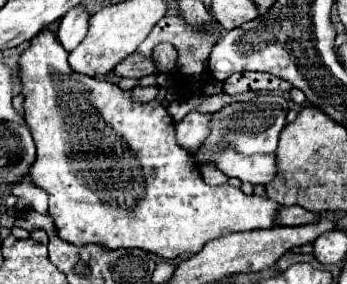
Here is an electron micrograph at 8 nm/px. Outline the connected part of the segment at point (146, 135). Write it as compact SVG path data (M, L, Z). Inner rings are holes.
M41 31L39 37L31 39L31 47L21 55L19 59L19 69L21 69L21 83L23 83L23 95L25 95L25 103L23 103L23 115L27 119L27 125L31 129L31 135L35 139L35 147L37 147L37 159L35 165L31 169L31 181L45 189L49 193L49 215L55 219L57 225L57 233L61 239L75 243L75 245L87 245L87 243L97 243L103 245L107 249L117 249L117 247L139 247L143 251L151 251L157 253L165 259L175 259L183 253L197 253L203 249L203 245L211 239L217 239L221 235L233 233L233 231L253 231L253 229L271 229L277 223L277 215L283 209L283 205L267 199L267 197L259 197L259 195L245 195L241 189L231 187L229 183L211 187L203 181L199 165L195 163L193 155L189 151L183 151L183 147L177 145L175 141L175 125L171 115L167 113L167 109L157 103L135 103L131 101L131 93L129 91L121 91L115 83L107 83L107 81L97 81L93 77L87 75L79 75L75 71L71 71L69 63L67 63L67 51L63 49L63 45L57 41L57 37L51 31ZM141 171L143 171L143 179L145 179L145 189L141 193Z

